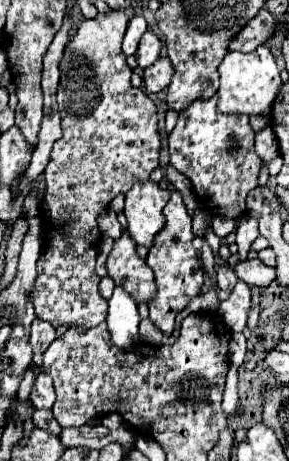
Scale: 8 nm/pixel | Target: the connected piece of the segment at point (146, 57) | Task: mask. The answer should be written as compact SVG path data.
M146 32L140 40L140 46L136 50L136 60L138 60L138 68L146 70L148 66L152 66L156 62L156 58L160 56L162 50L162 42L154 32Z

